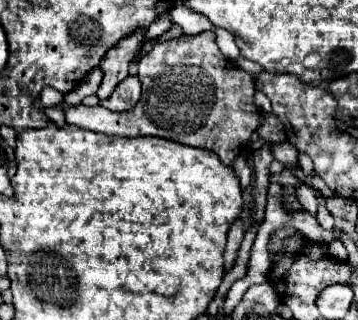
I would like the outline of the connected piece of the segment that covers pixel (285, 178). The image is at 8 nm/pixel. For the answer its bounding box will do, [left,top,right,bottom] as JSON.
[269,169,299,187]

